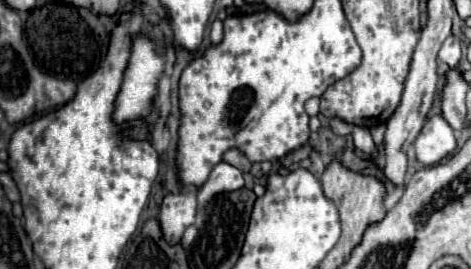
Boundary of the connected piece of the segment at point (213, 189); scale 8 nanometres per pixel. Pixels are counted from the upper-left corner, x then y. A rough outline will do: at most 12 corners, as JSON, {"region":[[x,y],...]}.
{"region":[[221,161],[199,189],[199,205],[245,185],[243,173]]}

